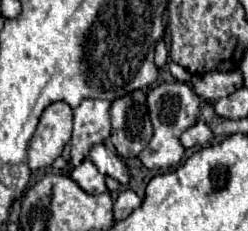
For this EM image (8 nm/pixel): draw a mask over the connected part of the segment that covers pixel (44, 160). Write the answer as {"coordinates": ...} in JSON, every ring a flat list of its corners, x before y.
{"coordinates":[[56,101,44,109,28,149,30,169,48,167,56,157,60,157,72,135,72,117,72,107,62,101]]}

